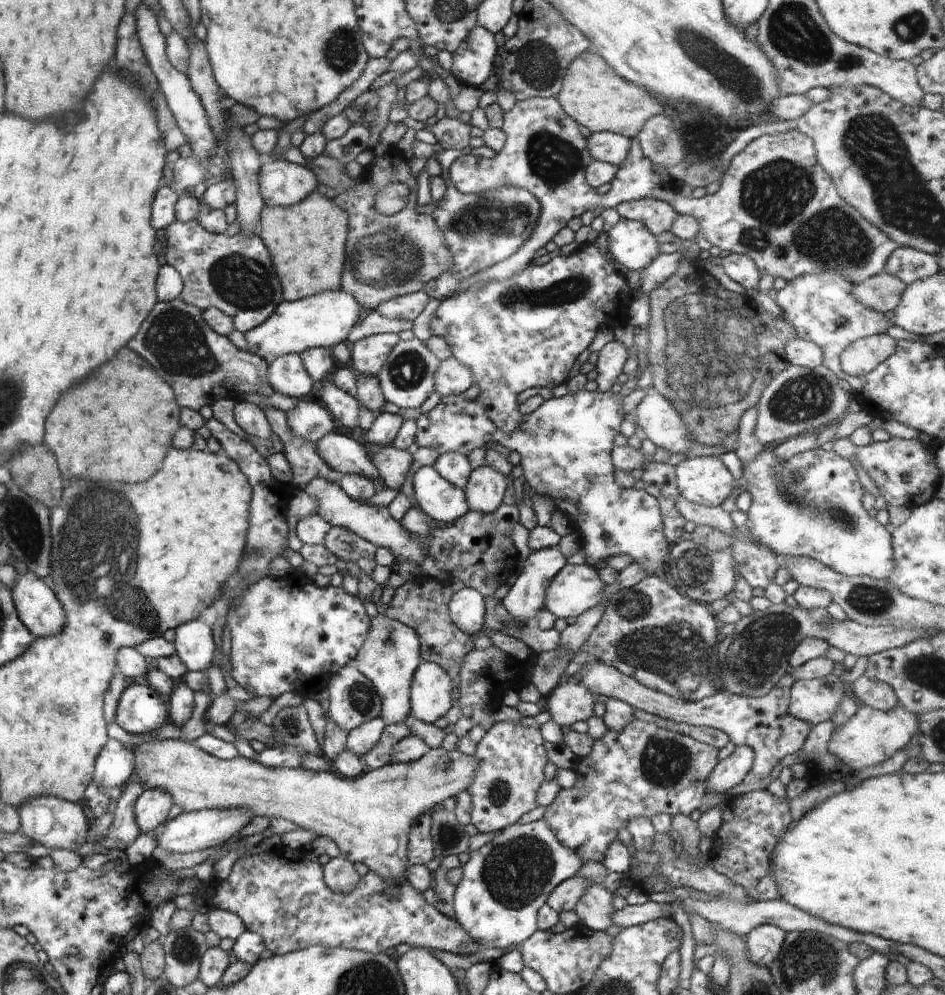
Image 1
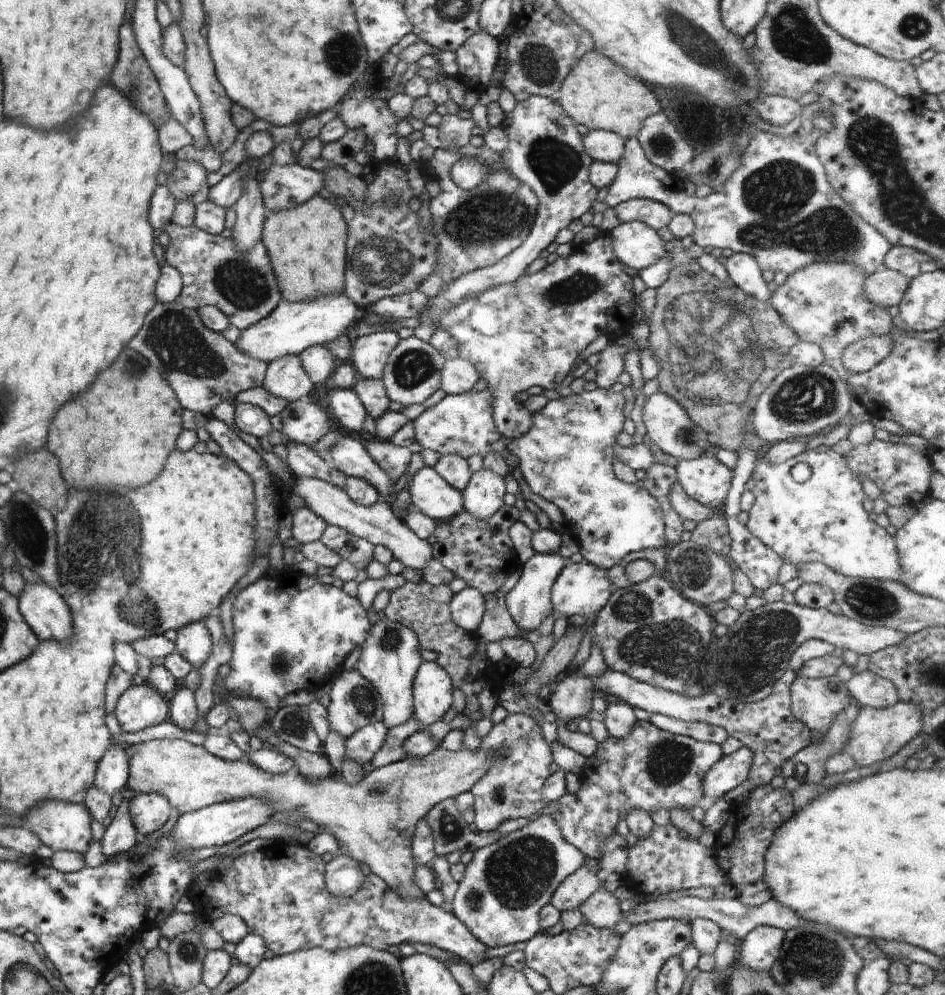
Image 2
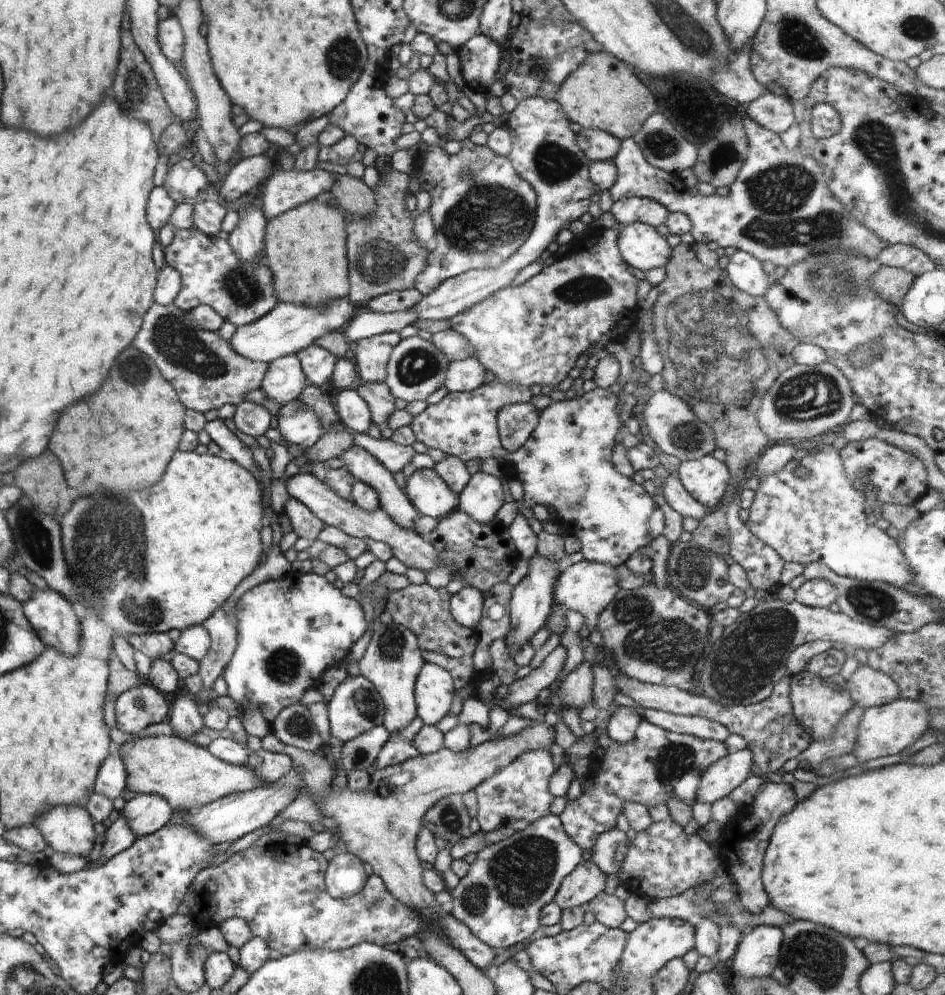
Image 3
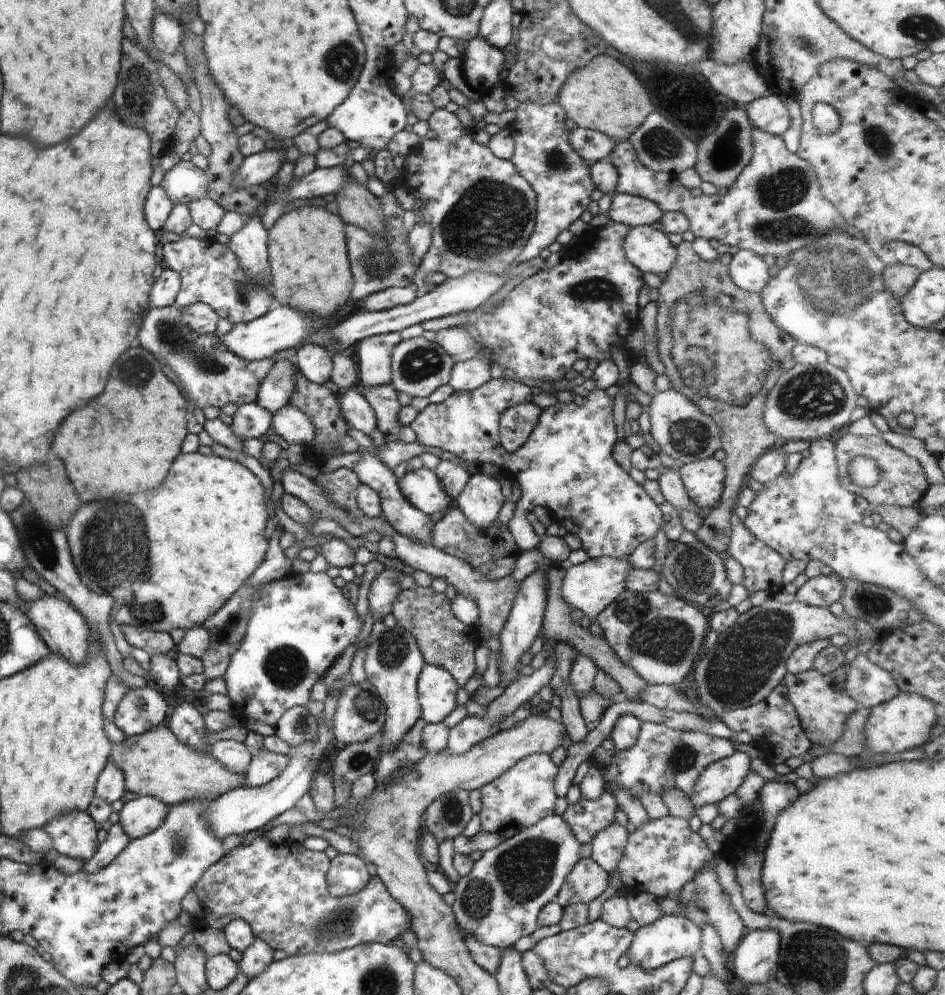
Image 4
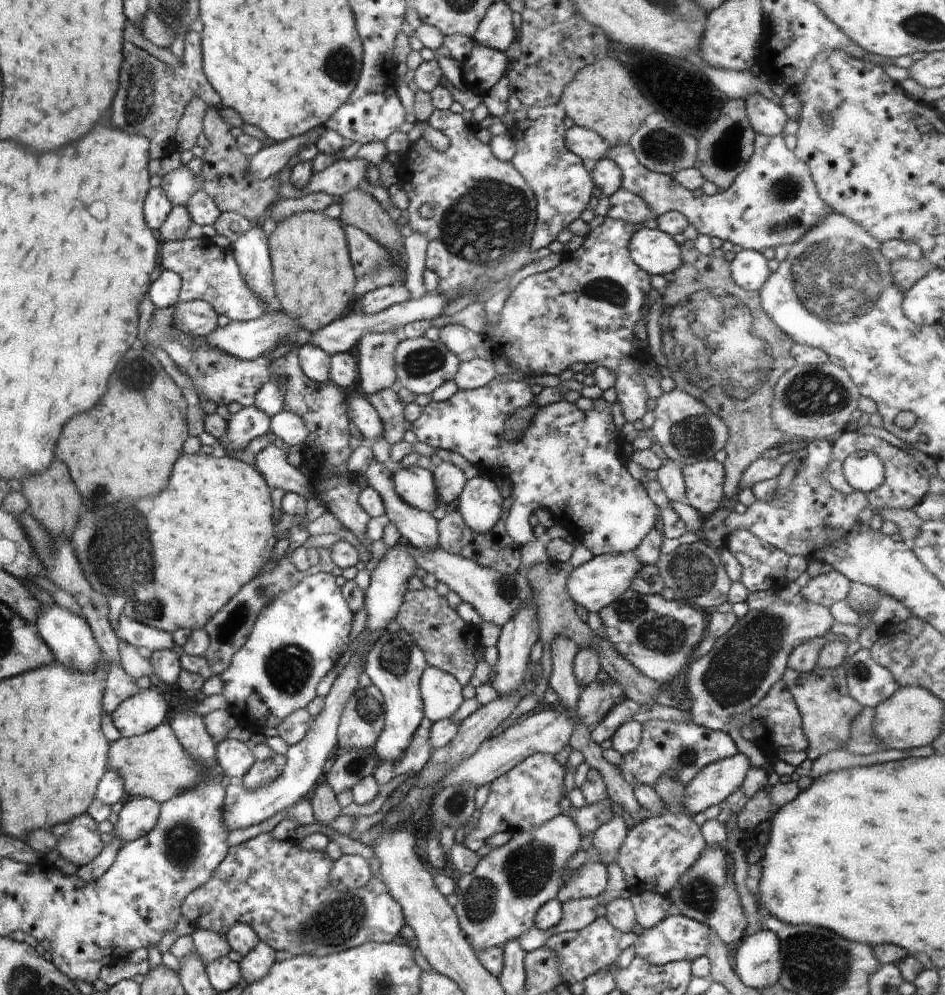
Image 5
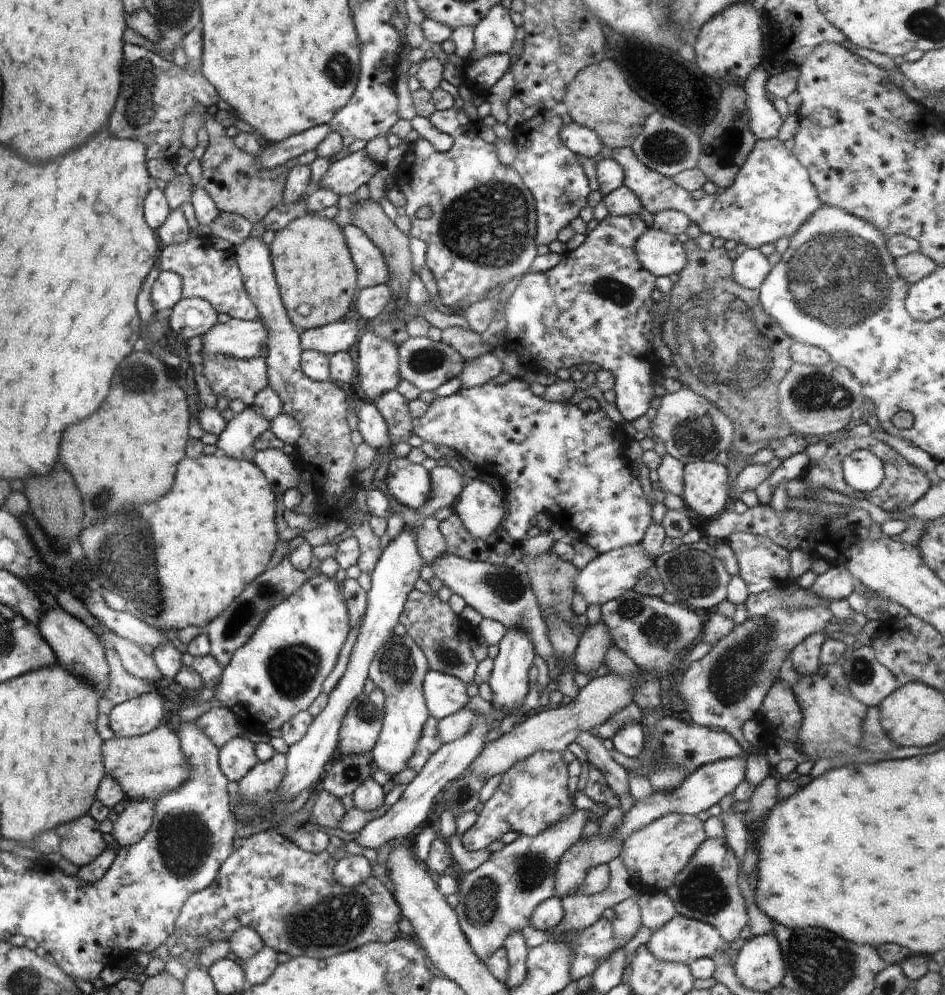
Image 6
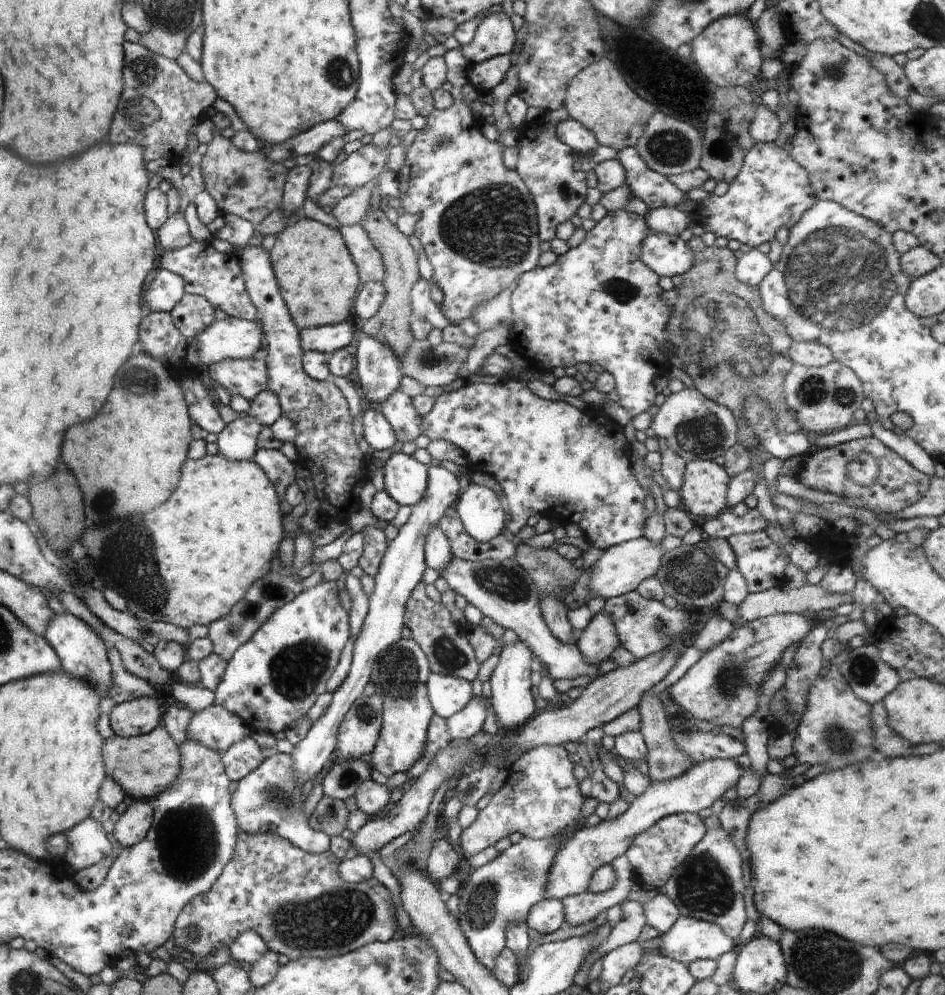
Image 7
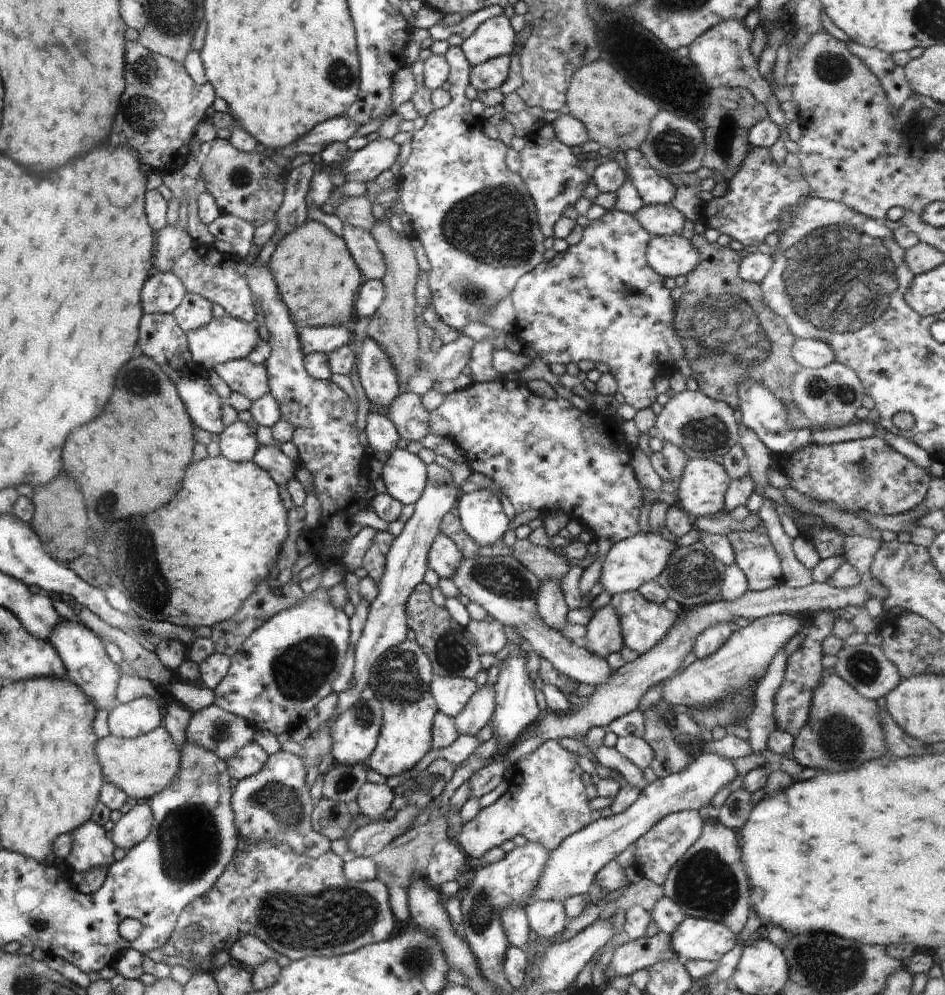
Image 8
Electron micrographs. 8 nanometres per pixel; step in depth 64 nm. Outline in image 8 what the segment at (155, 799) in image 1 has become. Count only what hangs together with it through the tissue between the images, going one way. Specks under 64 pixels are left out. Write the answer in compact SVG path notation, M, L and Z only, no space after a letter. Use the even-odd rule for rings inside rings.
M146 801L133 802L133 808L116 822L112 837L121 849L132 849L143 843L152 831L153 810Z

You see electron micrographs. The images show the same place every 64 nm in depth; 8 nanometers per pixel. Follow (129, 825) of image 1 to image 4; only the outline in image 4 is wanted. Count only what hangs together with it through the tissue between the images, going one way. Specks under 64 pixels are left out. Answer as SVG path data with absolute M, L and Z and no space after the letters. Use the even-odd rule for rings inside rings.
M120 823L113 824L107 833L108 836L102 842L102 846L98 848L94 858L83 864L82 872L84 874L100 872L130 844L131 838L128 838L128 834L124 832L124 828L122 828Z

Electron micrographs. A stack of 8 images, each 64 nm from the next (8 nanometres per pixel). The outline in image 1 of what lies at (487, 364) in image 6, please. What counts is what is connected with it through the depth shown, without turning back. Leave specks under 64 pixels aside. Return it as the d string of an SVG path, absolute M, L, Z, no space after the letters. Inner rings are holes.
M449 357L439 362L434 378L434 391L440 397L462 395L473 385L470 370L458 360Z

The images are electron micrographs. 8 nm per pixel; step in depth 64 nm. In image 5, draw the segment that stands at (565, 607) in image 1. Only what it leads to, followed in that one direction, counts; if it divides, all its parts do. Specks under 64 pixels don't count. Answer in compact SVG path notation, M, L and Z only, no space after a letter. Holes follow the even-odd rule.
M634 550L626 552L626 554L598 555L582 566L574 567L574 570L568 576L566 590L568 590L568 594L575 604L580 604L586 612L598 613L604 606L618 600L623 592L630 589L632 580L636 578L636 574L642 566L644 564L638 562Z

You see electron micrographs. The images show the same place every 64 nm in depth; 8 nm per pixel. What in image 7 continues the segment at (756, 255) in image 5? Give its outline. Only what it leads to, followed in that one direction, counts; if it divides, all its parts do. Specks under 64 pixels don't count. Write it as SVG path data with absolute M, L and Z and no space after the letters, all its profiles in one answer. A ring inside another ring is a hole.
M753 249L737 258L735 274L740 282L757 287L772 270L772 267L768 254Z

